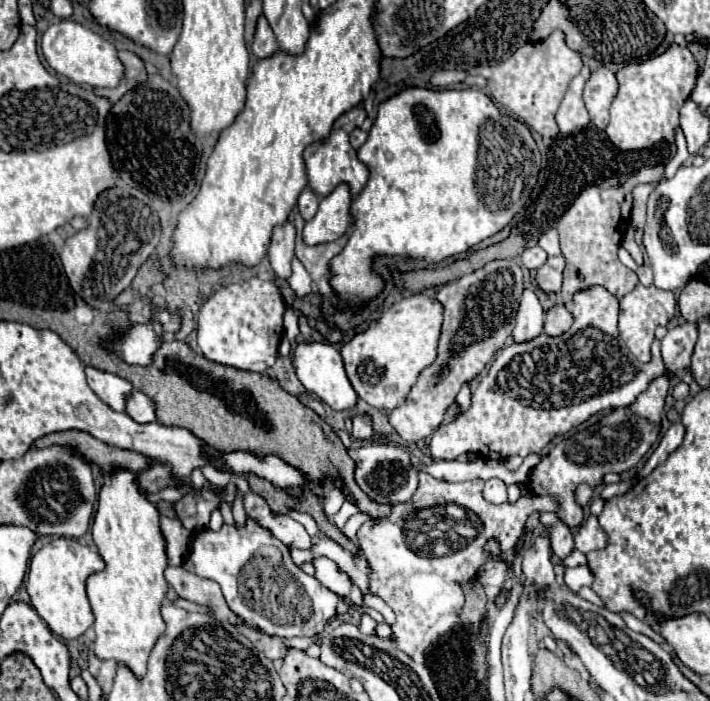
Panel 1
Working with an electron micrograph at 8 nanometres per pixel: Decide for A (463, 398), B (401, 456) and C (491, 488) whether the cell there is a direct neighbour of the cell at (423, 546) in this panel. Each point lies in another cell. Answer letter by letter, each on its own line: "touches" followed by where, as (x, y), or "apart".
A: apart
B: touches (400, 502)
C: touches (488, 500)

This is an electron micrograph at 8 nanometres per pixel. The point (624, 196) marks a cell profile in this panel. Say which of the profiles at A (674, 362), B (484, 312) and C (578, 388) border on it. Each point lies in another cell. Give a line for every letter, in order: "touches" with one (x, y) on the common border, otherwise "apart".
A: apart
B: apart
C: touches (593, 287)

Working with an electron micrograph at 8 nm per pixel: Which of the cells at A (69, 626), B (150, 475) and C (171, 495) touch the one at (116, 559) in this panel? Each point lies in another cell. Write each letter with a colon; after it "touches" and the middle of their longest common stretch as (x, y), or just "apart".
A: touches (87, 579)
B: touches (139, 487)
C: touches (149, 500)

